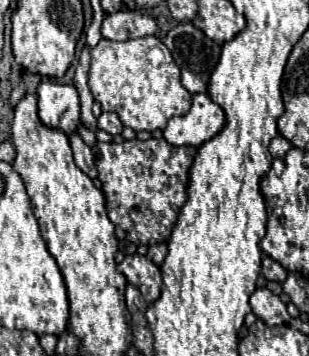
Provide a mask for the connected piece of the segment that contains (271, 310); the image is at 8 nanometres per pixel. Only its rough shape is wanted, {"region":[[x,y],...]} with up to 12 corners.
{"region":[[267,287],[251,295],[253,313],[269,325],[287,325],[287,305]]}

